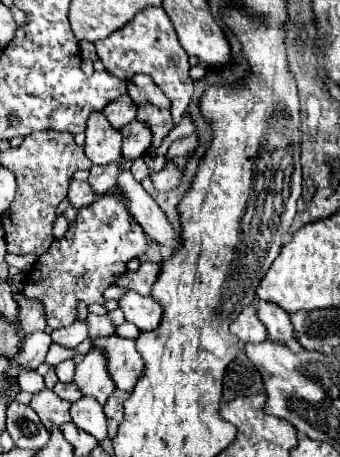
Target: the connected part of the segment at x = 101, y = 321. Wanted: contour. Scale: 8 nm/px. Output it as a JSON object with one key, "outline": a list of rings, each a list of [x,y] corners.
{"outline":[[[88,315],[86,319],[88,323],[88,333],[90,333],[90,339],[98,339],[98,337],[108,337],[116,331],[116,327],[110,323],[110,317],[108,315]]]}

